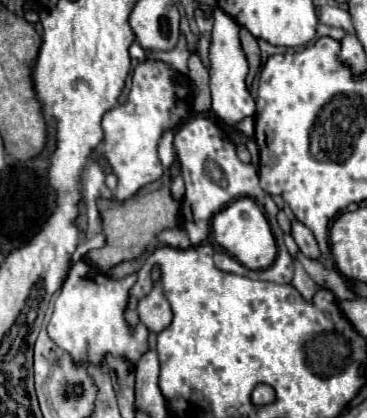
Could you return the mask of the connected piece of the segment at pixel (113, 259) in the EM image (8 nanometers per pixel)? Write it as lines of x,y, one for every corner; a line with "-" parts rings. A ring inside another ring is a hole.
159,179
153,183
153,191
149,193
141,193
141,201
139,201
139,193
131,199
127,199
125,203
117,203
117,199
109,197
99,197
97,199
97,209
101,215
101,223
103,223
103,235
105,235
105,245
99,249
91,249
83,259
87,263
91,263
91,267
95,267
99,273
107,273
113,265
127,261
127,259
135,259
139,257
145,247
165,229
169,229
169,213
171,213
171,227
179,225
179,207
177,203
171,199
169,193
171,181
167,179

